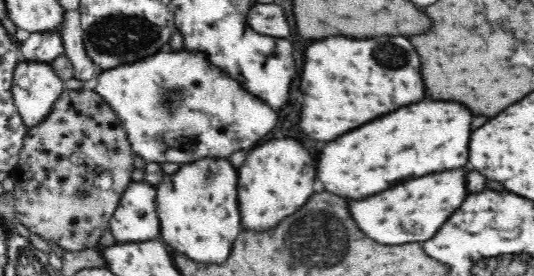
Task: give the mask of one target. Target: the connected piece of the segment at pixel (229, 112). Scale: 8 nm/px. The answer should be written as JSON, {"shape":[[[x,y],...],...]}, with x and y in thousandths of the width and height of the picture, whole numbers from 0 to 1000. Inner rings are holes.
{"shape":[[[301,181],[279,210],[187,254],[174,322],[212,395],[251,562],[277,587],[326,587],[345,598],[384,569],[425,576],[436,551],[478,529],[519,449],[519,406],[507,380],[466,337],[451,293],[416,261],[406,236],[391,228],[376,185],[320,188]]]}

